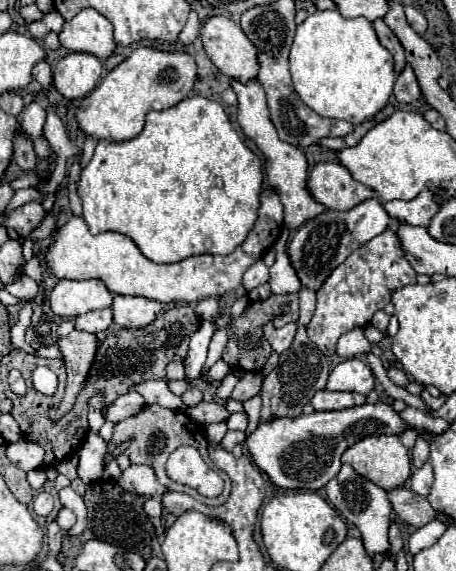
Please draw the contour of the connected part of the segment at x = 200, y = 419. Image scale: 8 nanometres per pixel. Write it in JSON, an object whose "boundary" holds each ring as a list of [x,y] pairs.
{"boundary":[[[201,401],[197,407],[191,407],[191,409],[187,409],[185,413],[187,413],[193,421],[197,421],[199,425],[203,425],[203,427],[207,427],[207,425],[211,425],[211,423],[225,421],[225,419],[231,415],[221,401],[211,401],[211,403]]]}

